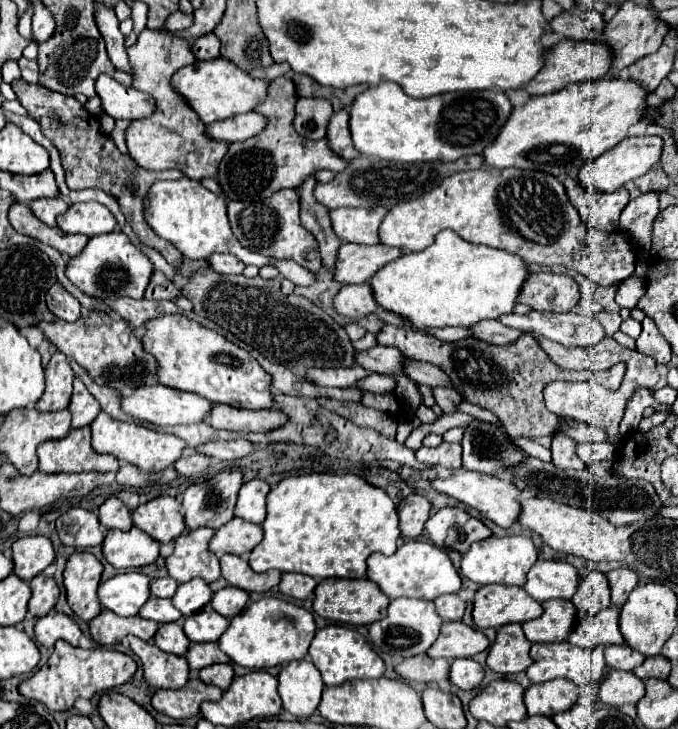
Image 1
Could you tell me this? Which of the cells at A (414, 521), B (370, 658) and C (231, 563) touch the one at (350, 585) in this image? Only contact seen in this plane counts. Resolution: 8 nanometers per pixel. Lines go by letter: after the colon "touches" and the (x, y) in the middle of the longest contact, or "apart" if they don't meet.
A: apart
B: touches (340, 623)
C: apart

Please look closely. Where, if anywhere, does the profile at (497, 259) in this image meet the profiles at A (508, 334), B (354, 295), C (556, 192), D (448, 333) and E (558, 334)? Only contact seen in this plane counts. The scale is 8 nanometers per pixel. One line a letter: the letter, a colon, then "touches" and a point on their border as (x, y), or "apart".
A: touches (483, 321)
B: touches (372, 296)
C: touches (470, 243)
D: touches (448, 326)
E: touches (504, 314)

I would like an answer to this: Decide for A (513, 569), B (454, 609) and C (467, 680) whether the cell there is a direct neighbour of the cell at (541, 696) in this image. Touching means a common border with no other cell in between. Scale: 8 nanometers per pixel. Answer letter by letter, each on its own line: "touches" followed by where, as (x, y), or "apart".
A: apart
B: apart
C: apart

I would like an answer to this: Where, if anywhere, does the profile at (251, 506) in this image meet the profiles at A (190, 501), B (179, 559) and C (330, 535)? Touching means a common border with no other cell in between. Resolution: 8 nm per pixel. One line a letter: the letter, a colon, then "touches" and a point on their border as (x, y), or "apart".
A: touches (236, 499)
B: apart
C: touches (266, 506)

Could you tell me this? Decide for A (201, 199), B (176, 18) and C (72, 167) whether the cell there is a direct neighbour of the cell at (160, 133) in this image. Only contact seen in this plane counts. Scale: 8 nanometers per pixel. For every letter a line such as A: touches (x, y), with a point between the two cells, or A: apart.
A: touches (191, 178)
B: touches (167, 31)
C: touches (154, 170)

